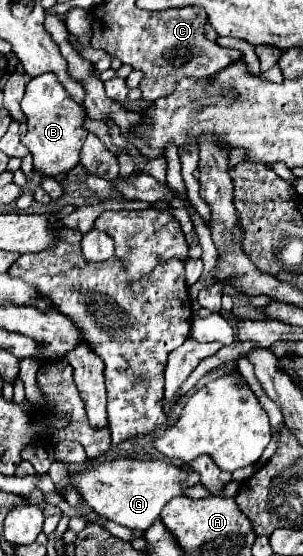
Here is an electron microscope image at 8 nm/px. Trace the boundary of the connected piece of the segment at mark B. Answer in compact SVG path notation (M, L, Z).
M45 72L27 82L25 96L21 100L21 110L27 116L29 128L21 142L33 154L35 170L45 176L57 176L75 168L79 164L79 150L89 134L83 126L87 112L85 106L77 104L69 94L63 92L63 84L53 72Z

